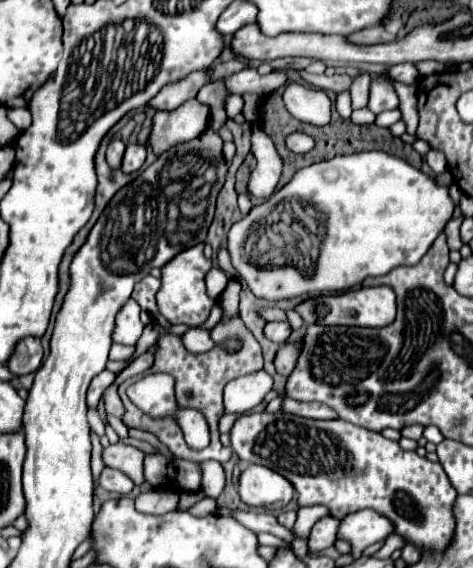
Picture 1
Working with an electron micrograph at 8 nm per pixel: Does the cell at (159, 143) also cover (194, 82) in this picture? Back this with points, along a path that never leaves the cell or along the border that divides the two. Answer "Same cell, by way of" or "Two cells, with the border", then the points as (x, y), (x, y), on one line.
Two cells, with the border (157, 111), (173, 112), (176, 108), (178, 108), (178, 106), (184, 104), (184, 102), (187, 102), (188, 100), (195, 98)

